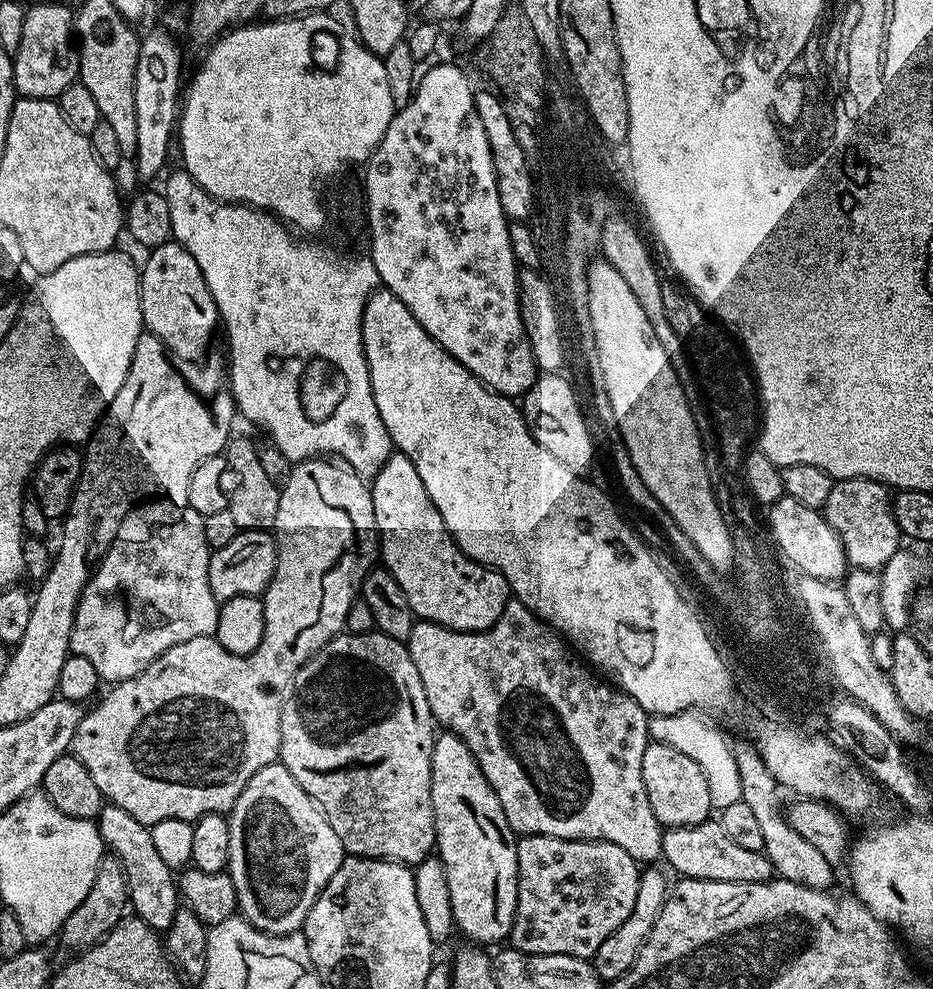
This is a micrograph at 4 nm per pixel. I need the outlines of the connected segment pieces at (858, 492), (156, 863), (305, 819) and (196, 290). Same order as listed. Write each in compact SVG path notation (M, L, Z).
M853 478L850 480L837 479L830 490L830 498L826 498L822 515L828 524L838 534L841 543L844 544L845 561L852 568L867 568L869 570L883 569L890 558L902 548L902 535L898 522L892 513L892 500L889 489L878 480L866 480L863 478Z
M111 802L103 805L98 823L101 841L124 871L125 882L128 884L128 904L132 912L136 911L133 912L135 919L146 922L146 926L150 926L157 934L167 932L168 927L172 925L174 911L172 896L174 900L178 884L174 879L173 869L168 868L166 863L162 862L161 855L154 847L149 825L138 822L138 818L134 818L128 811L122 810L121 807Z
M279 762L262 766L262 770L258 770L250 782L246 782L226 819L229 824L226 871L234 882L239 915L266 934L285 936L301 931L306 922L306 914L310 914L310 906L314 906L326 882L334 878L338 866L342 866L346 859L342 842L338 842L338 834L334 834L330 822L312 801L310 794L298 786L294 774L290 774L290 770L286 770L286 766Z
M169 242L151 249L147 253L148 261L140 268L140 305L145 329L156 336L164 344L164 349L177 372L183 376L192 391L201 397L208 398L212 387L220 380L220 360L214 353L208 352L212 348L212 331L217 331L218 317L216 303L206 286L206 278L202 278L202 270L198 270L198 262L190 258L190 254L181 244Z

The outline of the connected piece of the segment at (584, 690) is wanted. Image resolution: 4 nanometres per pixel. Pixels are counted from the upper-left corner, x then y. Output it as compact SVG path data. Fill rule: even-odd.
M509 599L498 622L494 622L491 628L485 628L483 632L455 632L452 628L443 628L441 624L417 619L406 643L410 658L414 658L414 666L418 666L418 678L422 678L422 690L426 690L426 702L430 702L433 721L441 729L453 732L458 738L462 738L462 742L466 742L486 782L492 787L494 794L498 794L498 802L502 802L506 822L512 827L513 833L520 836L553 836L563 840L605 840L614 846L622 846L622 850L626 850L630 858L644 866L661 859L665 829L658 818L654 818L654 810L650 810L650 798L646 798L646 786L642 782L642 754L646 754L650 743L649 713L638 706L632 696L605 682L583 659L577 658L573 649L522 601Z

